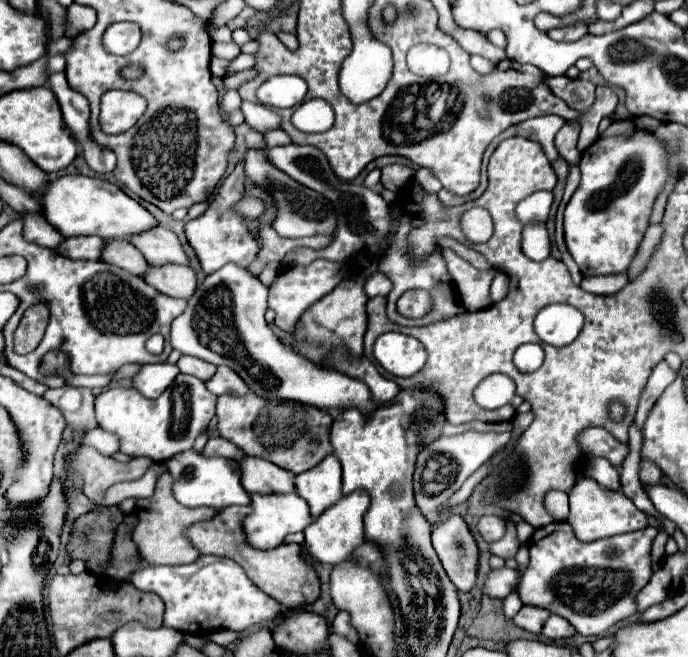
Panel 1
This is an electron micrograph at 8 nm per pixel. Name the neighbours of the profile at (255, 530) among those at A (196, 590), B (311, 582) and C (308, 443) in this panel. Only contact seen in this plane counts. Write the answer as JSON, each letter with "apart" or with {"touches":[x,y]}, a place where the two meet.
{"A":"apart","B":{"touches":[248,540]},"C":"apart"}

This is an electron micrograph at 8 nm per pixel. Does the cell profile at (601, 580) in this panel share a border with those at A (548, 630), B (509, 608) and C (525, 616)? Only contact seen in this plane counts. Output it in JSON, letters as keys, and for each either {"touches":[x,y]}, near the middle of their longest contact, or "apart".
{"A":{"touches":[565,619]},"B":{"touches":[519,596]},"C":{"touches":[538,607]}}

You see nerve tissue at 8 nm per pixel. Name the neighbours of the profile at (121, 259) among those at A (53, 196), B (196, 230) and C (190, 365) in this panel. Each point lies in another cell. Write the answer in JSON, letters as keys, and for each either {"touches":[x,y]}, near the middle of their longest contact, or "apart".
{"A":{"touches":[117,239]},"B":"apart","C":"apart"}

